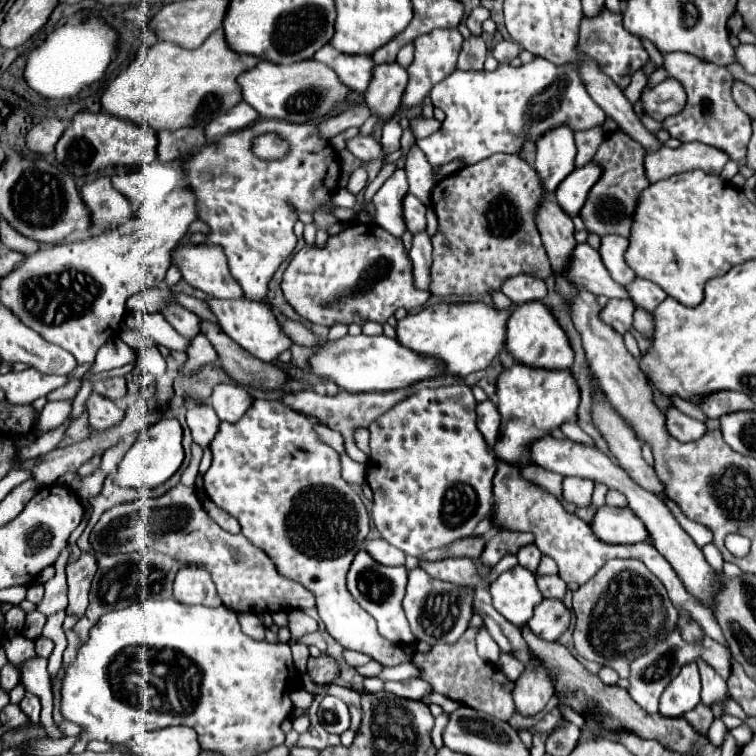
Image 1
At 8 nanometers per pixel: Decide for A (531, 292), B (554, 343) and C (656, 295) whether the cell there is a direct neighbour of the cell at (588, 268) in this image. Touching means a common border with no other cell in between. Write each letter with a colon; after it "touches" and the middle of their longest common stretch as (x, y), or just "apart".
A: apart
B: apart
C: touches (628, 293)

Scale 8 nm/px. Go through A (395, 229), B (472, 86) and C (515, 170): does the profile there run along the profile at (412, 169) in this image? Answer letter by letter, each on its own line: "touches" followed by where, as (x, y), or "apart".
A: touches (407, 179)
B: touches (424, 154)
C: touches (431, 194)

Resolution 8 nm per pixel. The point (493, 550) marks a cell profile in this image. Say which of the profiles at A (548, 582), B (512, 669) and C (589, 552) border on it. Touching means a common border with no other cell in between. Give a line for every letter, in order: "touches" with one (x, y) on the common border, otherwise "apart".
A: apart
B: apart
C: touches (518, 530)

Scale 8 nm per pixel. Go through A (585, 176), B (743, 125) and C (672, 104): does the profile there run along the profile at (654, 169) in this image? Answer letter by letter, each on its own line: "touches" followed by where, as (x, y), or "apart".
A: apart
B: touches (709, 144)
C: apart

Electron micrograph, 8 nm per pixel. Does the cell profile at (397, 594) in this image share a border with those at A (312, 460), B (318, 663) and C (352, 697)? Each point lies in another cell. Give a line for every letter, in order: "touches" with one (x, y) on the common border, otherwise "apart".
A: touches (375, 623)
B: apart
C: apart

